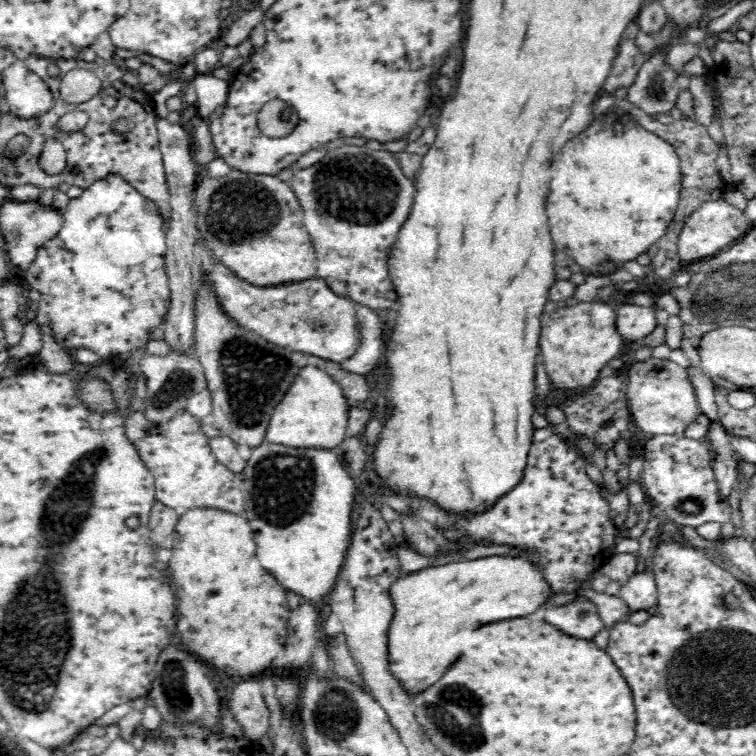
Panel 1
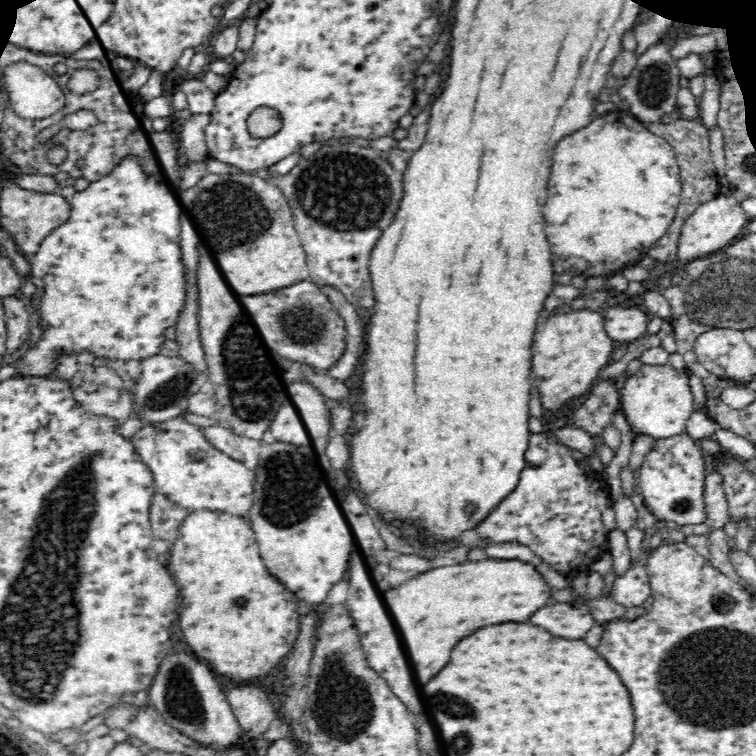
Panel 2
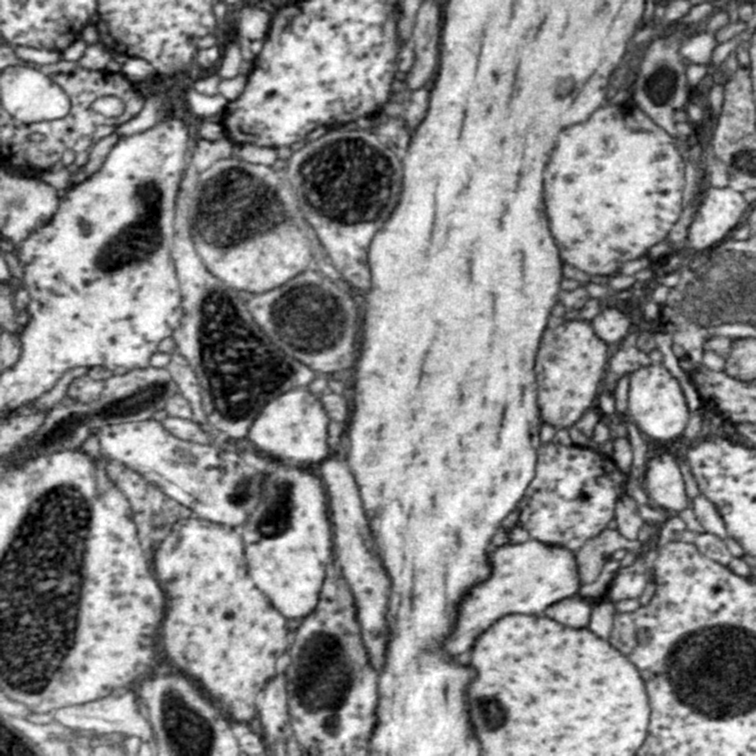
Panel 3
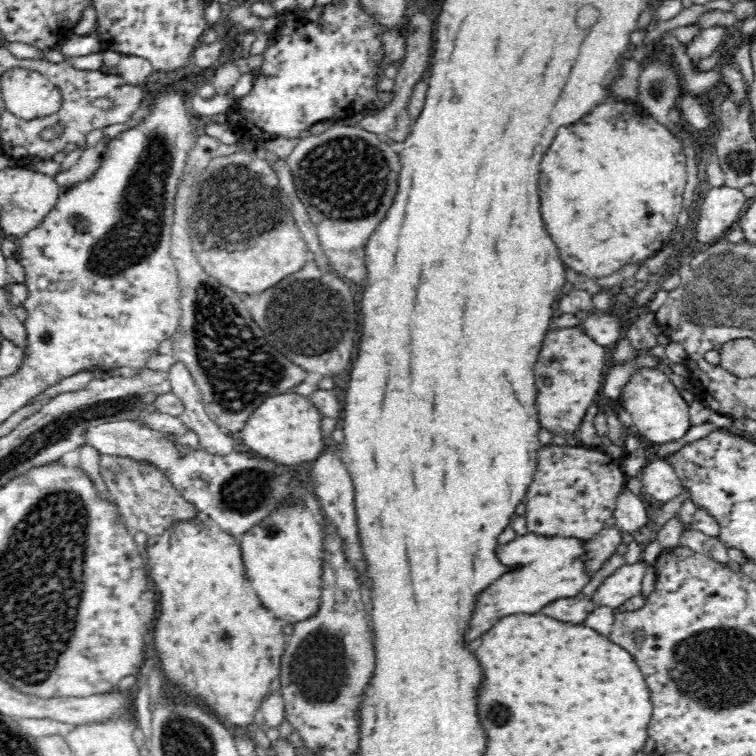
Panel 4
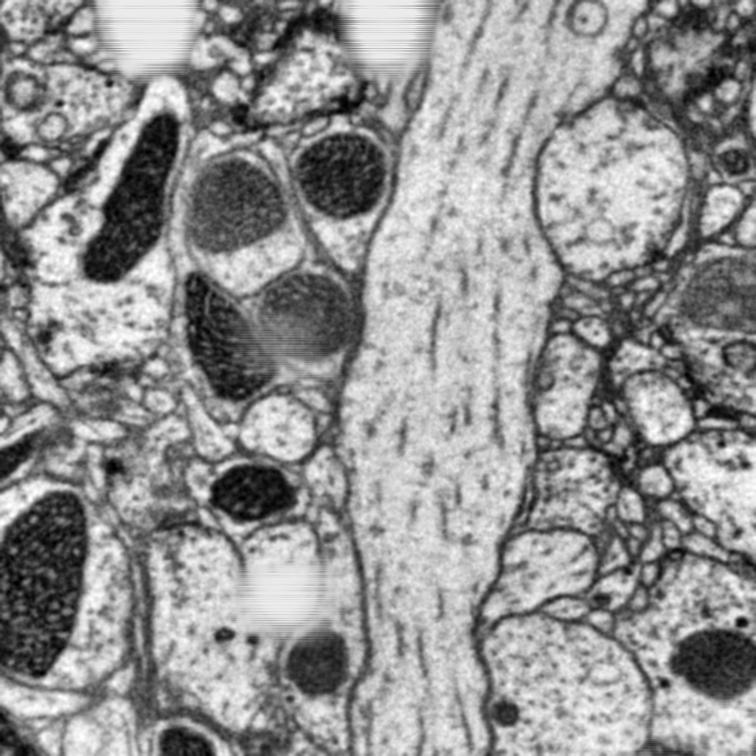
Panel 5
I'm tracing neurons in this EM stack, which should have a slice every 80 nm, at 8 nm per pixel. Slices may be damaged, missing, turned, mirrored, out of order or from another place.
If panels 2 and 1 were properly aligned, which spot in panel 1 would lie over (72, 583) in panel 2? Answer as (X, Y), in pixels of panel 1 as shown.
(67, 585)

